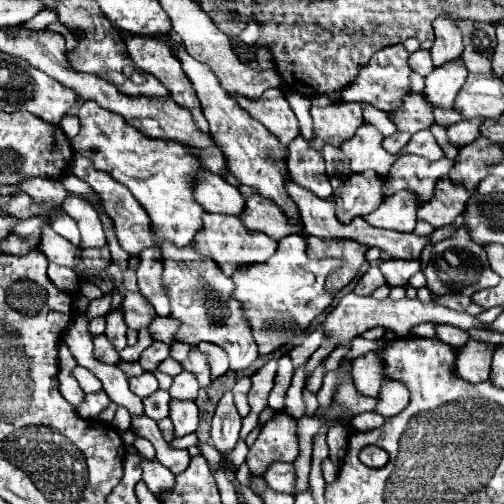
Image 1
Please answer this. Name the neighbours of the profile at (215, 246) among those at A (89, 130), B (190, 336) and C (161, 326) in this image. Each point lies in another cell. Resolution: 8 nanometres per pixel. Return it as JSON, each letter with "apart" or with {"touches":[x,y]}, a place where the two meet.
{"A":{"touches":[200,228]},"B":{"touches":[211,260]},"C":"apart"}

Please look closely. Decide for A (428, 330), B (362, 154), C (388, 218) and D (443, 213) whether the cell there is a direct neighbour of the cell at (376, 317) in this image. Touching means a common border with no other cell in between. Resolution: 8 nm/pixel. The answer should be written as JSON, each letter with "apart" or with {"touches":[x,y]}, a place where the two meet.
{"A":{"touches":[420,323]},"B":"apart","C":"apart","D":"apart"}

